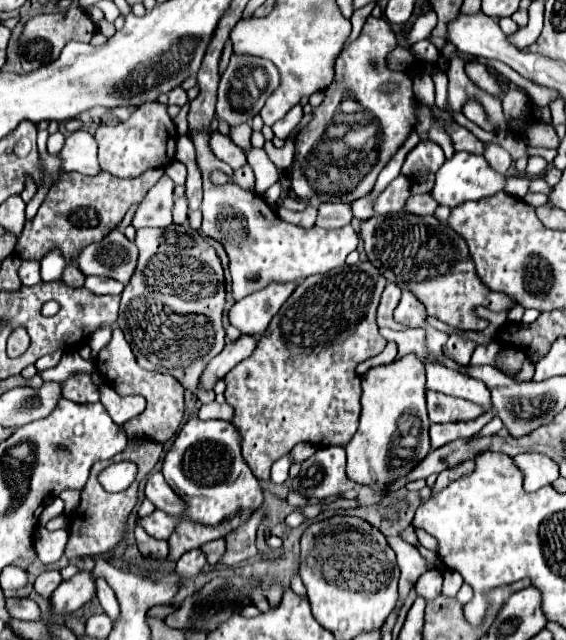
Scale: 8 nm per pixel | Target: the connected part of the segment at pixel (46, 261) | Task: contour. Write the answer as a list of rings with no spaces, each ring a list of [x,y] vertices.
[[[55,247],[41,259],[41,279],[43,281],[61,281],[65,267],[67,267],[67,259]]]

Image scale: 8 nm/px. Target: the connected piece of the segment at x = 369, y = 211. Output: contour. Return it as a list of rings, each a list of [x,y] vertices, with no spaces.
[[[371,193],[367,197],[361,197],[357,201],[351,203],[351,211],[357,219],[369,219],[369,215],[373,215],[373,207],[371,207]]]

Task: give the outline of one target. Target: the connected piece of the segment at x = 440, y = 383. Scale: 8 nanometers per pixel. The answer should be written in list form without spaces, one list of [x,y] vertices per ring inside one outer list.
[[[425,363],[425,367],[427,367],[427,389],[469,399],[473,403],[487,407],[487,409],[491,407],[489,389],[485,387],[485,383],[471,379],[471,377],[465,377],[465,375],[451,371],[447,367],[441,367],[437,363]]]

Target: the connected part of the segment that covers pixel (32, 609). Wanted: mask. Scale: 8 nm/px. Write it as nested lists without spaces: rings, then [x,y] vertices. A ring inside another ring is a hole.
[[[7,597],[7,611],[11,617],[21,619],[21,621],[39,621],[41,611],[39,605],[33,599],[21,599],[21,597]]]

